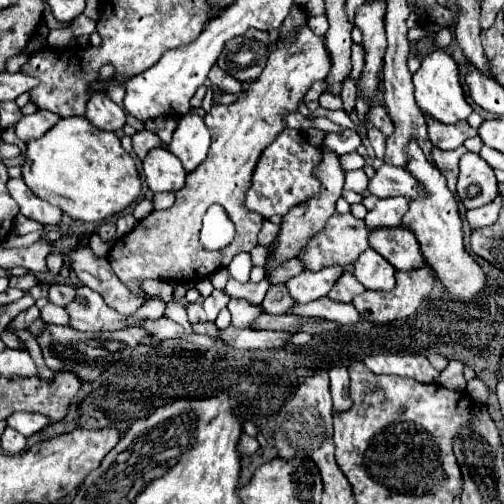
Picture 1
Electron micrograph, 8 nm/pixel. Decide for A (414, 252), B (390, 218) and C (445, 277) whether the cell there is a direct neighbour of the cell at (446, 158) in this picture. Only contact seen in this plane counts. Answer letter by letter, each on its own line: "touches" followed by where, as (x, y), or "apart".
A: apart
B: apart
C: touches (445, 179)

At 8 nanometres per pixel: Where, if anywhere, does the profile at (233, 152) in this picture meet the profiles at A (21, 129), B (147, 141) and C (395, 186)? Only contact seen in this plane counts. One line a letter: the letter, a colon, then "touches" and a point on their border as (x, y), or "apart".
A: apart
B: apart
C: apart

